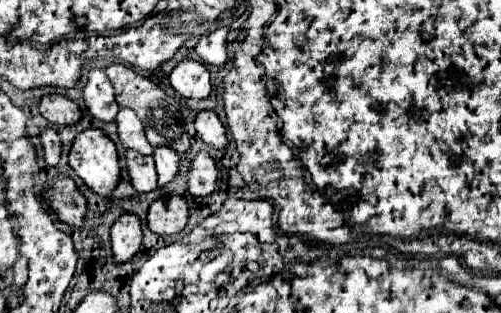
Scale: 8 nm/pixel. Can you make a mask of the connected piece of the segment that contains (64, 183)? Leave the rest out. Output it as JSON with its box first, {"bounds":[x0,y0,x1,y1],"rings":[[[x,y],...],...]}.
{"bounds":[45,175,87,227],"rings":[[[59,175],[47,189],[45,199],[51,203],[53,211],[59,215],[59,221],[73,227],[81,227],[87,215],[87,199],[75,187],[73,179]]]}

